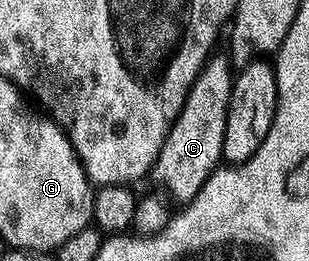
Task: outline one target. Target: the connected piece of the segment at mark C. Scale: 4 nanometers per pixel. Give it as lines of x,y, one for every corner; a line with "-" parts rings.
210,55
195,78
180,114
173,119
171,130
151,169
151,180
169,191
168,199
188,202
196,198
207,178
222,163
223,130
227,130
227,106
233,89
235,69
228,55

